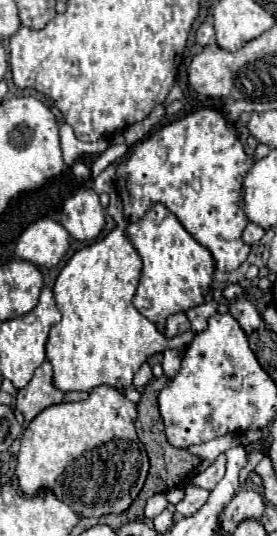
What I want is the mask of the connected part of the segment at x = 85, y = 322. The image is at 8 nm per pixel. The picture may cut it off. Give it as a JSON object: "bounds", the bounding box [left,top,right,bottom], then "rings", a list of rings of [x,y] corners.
{"bounds":[45,192,167,393],"rings":[[[117,192],[110,193],[110,202],[106,211],[117,221],[117,227],[105,239],[79,249],[61,269],[53,287],[55,301],[63,319],[51,327],[49,339],[45,343],[45,351],[47,351],[47,361],[53,367],[53,385],[63,393],[91,391],[99,385],[125,389],[133,383],[133,375],[137,373],[137,369],[153,353],[167,349],[167,337],[159,333],[157,327],[149,319],[145,319],[133,305],[133,295],[137,291],[137,283],[141,275],[141,257],[125,235],[127,219],[123,217],[123,207]]]}

